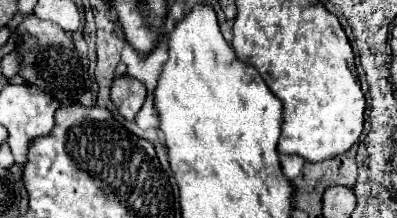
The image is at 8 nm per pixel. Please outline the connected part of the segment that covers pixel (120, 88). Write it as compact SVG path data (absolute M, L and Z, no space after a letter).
M128 74L114 78L114 82L112 82L112 102L116 104L118 112L126 120L134 120L134 116L142 108L144 100L146 100L144 82L136 80Z

